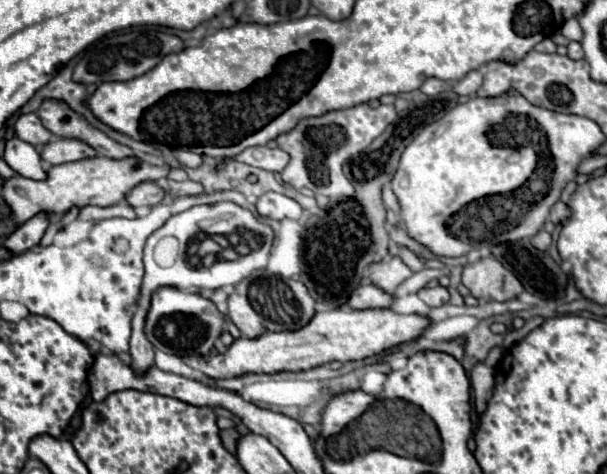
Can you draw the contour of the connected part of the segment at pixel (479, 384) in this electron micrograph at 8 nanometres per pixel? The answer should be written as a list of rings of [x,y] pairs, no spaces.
[[[484,363],[474,365],[472,369],[472,391],[474,391],[474,407],[480,415],[486,409],[486,403],[494,391],[494,369]]]

